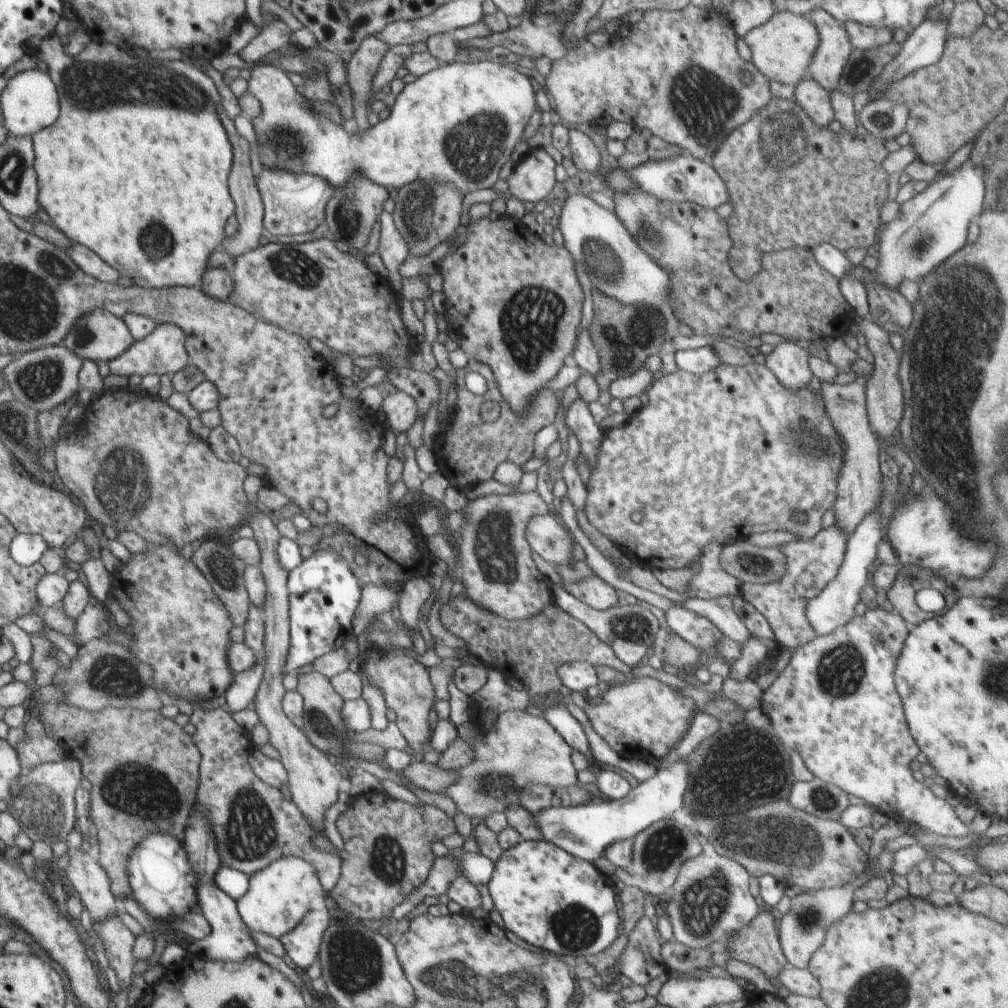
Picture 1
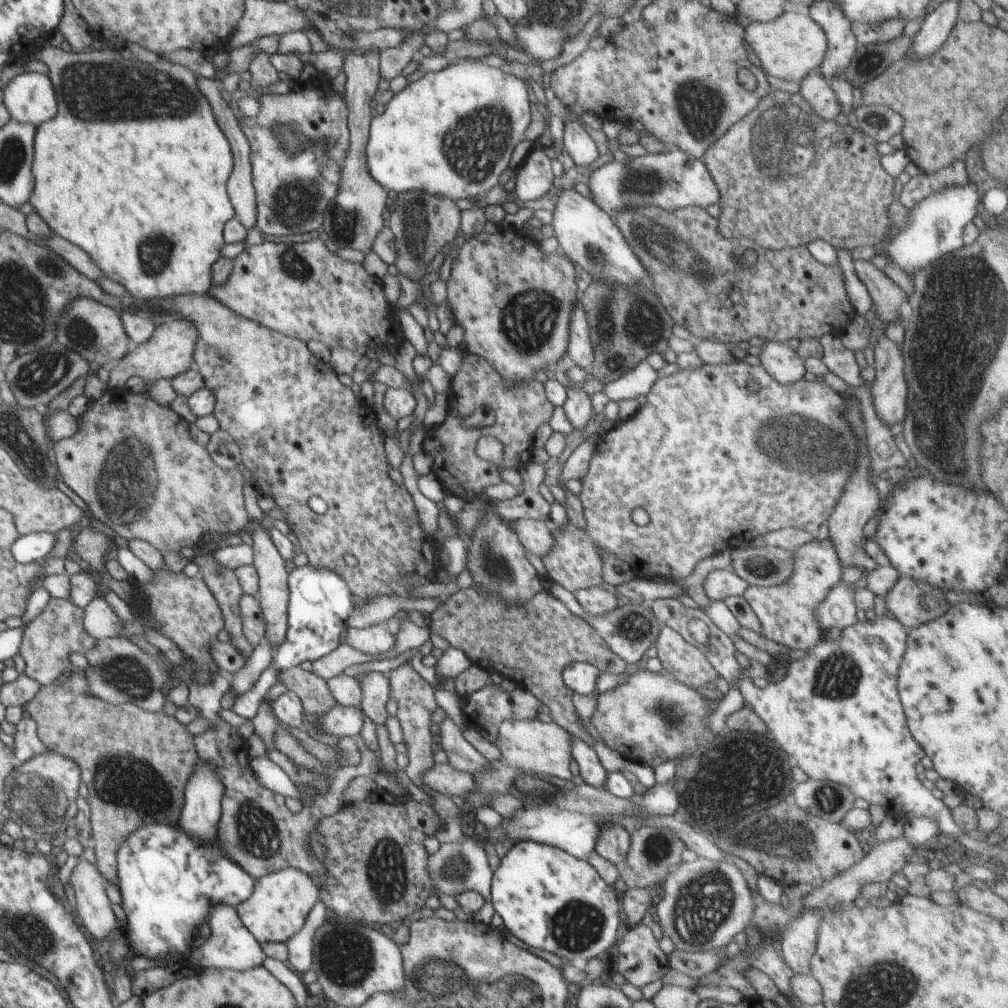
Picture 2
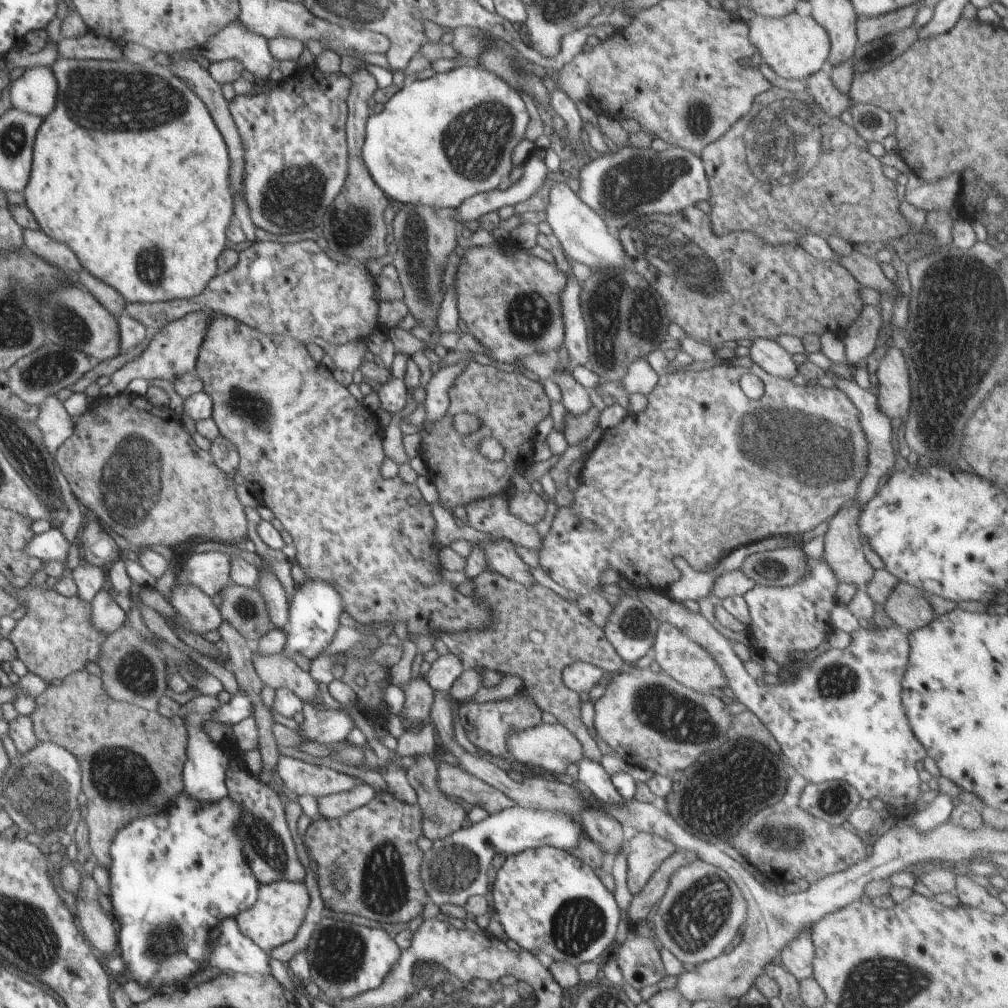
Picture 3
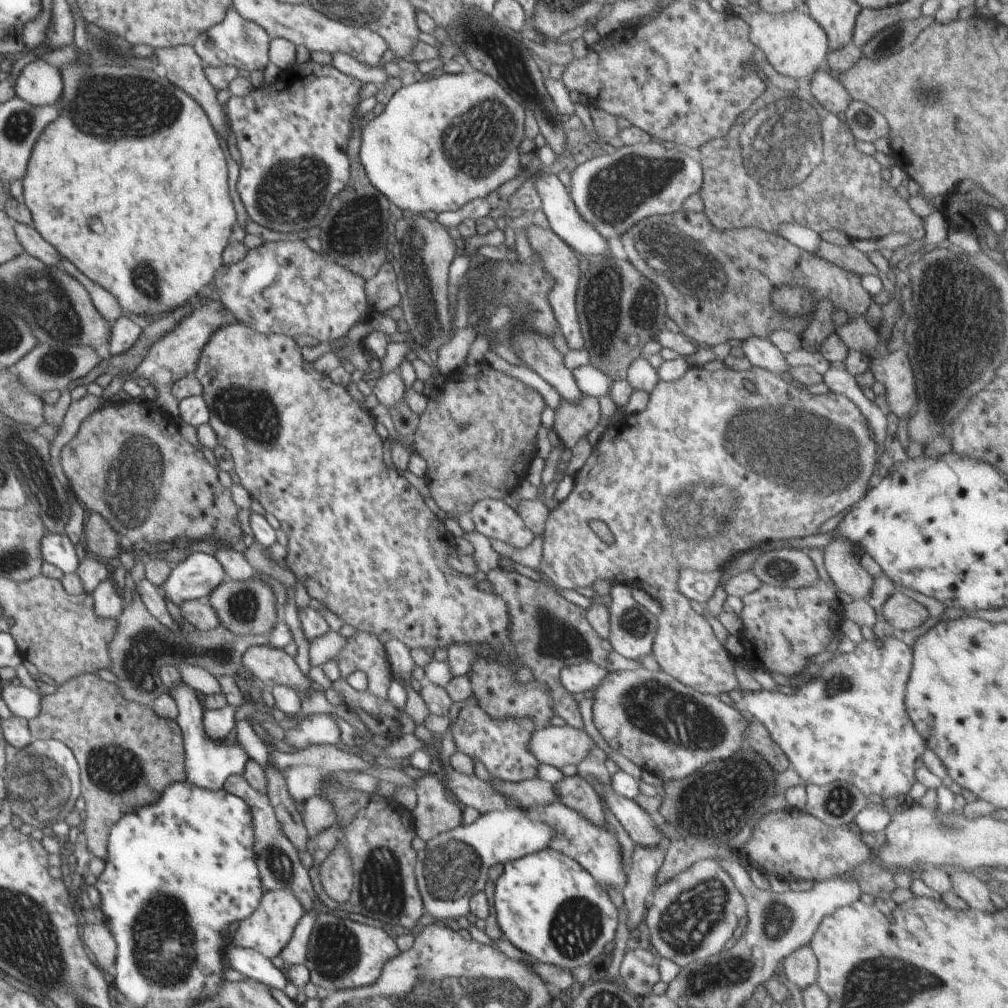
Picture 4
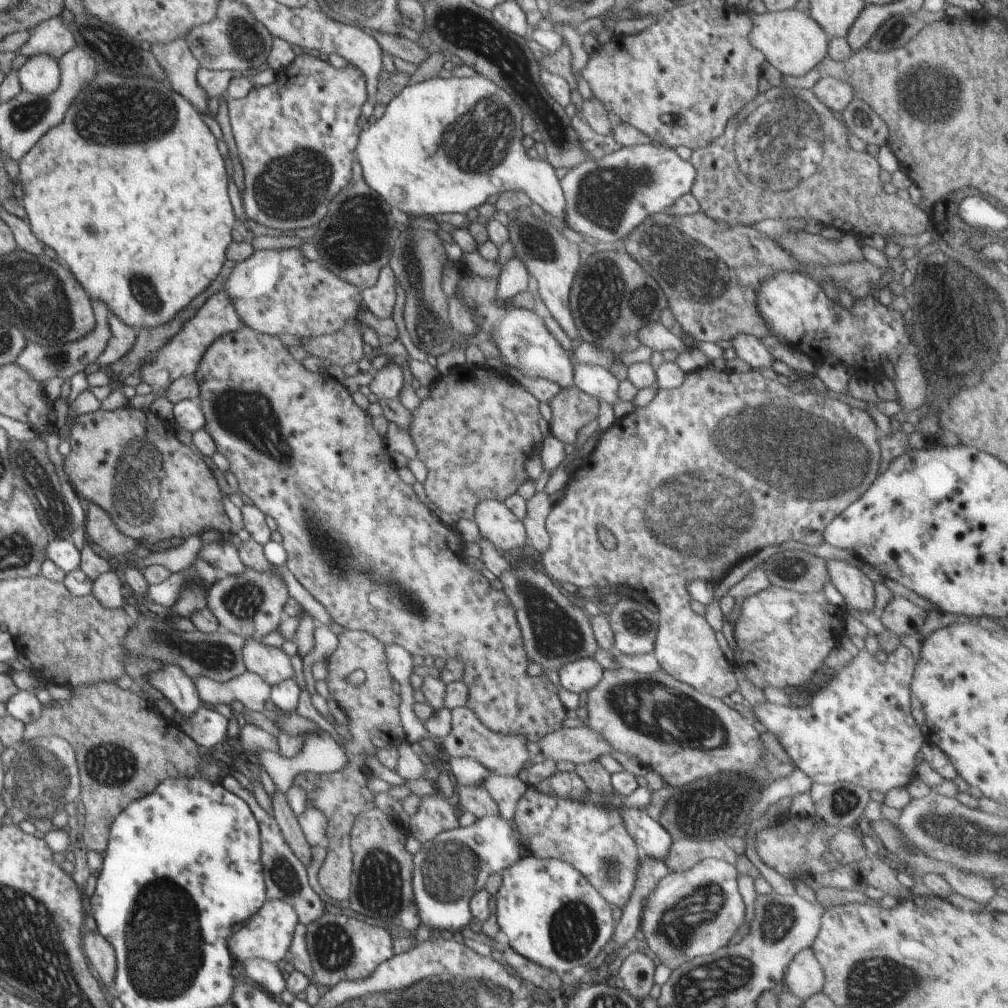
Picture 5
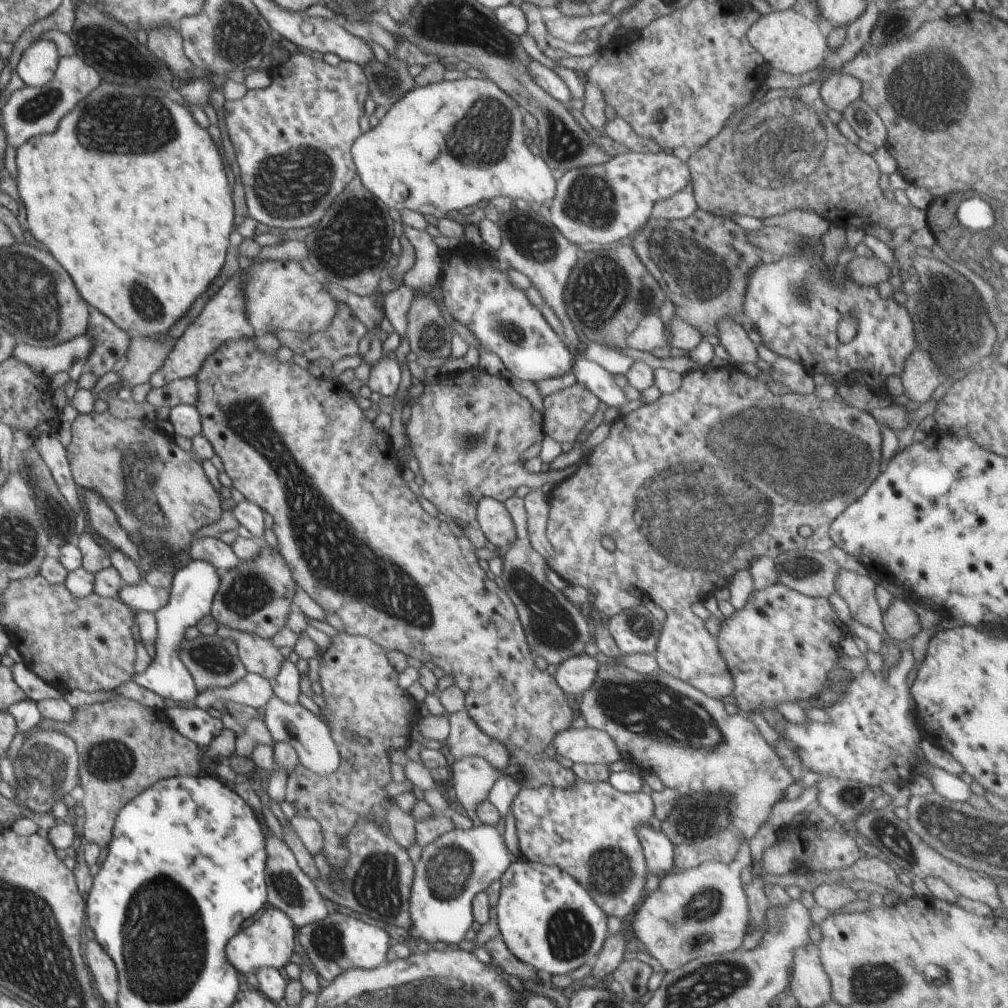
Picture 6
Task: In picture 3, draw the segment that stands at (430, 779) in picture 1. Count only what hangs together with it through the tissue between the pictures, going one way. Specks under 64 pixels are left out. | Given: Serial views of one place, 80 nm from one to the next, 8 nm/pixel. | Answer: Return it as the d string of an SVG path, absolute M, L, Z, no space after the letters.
M442 761L438 764L438 782L440 790L447 796L453 794L456 798L461 798L462 803L467 806L474 805L475 807L483 808L489 815L501 810L513 807L515 802L510 800L506 795L503 795L497 788L491 784L484 782L466 772L462 767L457 767Z

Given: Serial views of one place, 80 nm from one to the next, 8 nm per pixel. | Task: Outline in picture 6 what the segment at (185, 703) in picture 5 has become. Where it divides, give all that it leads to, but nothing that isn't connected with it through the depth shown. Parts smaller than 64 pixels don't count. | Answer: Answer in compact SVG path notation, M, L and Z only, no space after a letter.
M189 559L174 571L168 602L155 612L157 620L155 657L146 670L139 675L135 674L130 681L174 702L195 700L199 692L193 676L179 657L181 642L184 640L186 628L197 626L199 620L211 614L213 598L221 583L221 574L222 572L206 559Z

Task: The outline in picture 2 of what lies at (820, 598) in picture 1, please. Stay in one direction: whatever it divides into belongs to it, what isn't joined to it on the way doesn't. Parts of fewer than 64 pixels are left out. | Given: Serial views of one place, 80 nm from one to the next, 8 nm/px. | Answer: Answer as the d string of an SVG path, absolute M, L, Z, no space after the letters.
M856 567L843 568L840 582L829 592L824 602L815 610L817 622L820 623L824 634L830 628L845 628L858 623L856 603L854 602L855 590L852 584L863 577L862 571Z

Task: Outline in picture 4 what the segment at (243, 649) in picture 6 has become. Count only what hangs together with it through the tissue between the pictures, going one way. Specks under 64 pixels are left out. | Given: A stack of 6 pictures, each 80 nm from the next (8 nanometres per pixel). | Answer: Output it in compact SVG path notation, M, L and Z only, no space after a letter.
M252 645L243 654L243 666L264 686L291 686L297 691L310 688L294 657L284 649L268 645Z

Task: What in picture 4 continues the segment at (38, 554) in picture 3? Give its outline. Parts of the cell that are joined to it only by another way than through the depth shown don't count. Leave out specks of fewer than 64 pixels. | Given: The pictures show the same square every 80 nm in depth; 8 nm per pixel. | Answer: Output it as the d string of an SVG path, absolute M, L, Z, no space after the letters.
M45 534L41 540L41 555L44 561L57 566L64 574L76 573L79 567L74 544L67 534Z

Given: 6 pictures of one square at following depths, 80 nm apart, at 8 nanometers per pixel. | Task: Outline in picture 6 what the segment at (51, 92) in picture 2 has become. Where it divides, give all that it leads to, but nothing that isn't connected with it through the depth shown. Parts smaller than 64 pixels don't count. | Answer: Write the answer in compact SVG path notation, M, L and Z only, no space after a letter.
M37 39L28 45L17 65L18 76L28 87L41 87L54 76L60 56L55 42Z

